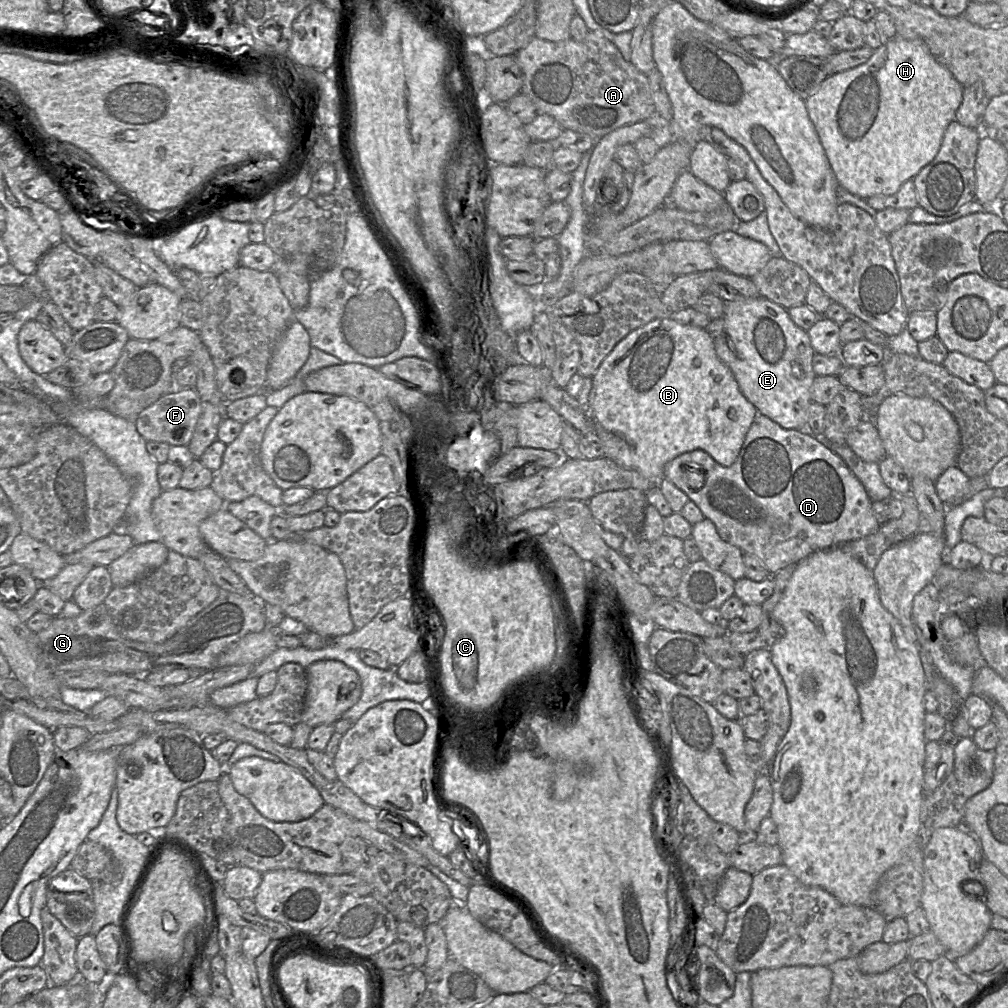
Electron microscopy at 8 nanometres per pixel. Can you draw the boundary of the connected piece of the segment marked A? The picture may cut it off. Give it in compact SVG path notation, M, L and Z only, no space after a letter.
M593 31L580 42L572 38L551 42L534 36L515 57L523 75L520 93L531 99L539 114L553 117L564 130L600 140L620 127L645 121L656 112L647 75L624 60L612 42Z

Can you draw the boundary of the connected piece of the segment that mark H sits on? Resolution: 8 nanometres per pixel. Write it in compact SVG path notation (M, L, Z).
M896 36L885 40L881 47L874 50L867 62L852 69L829 75L818 88L806 99L809 118L819 136L831 168L840 187L862 199L875 195L893 195L901 185L913 178L937 155L948 125L955 119L955 114L963 98L963 86L952 73L940 64L930 53L929 48L920 40L907 40Z

